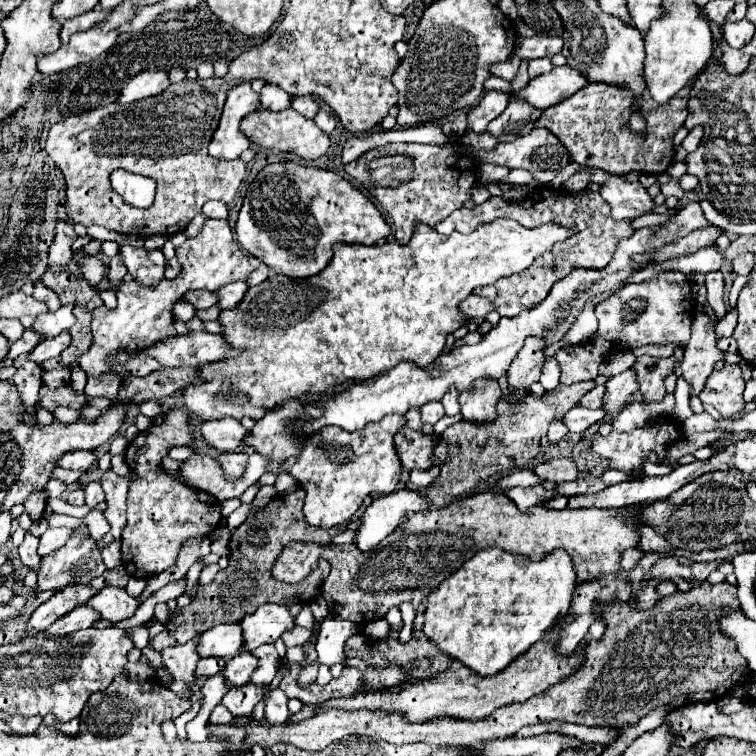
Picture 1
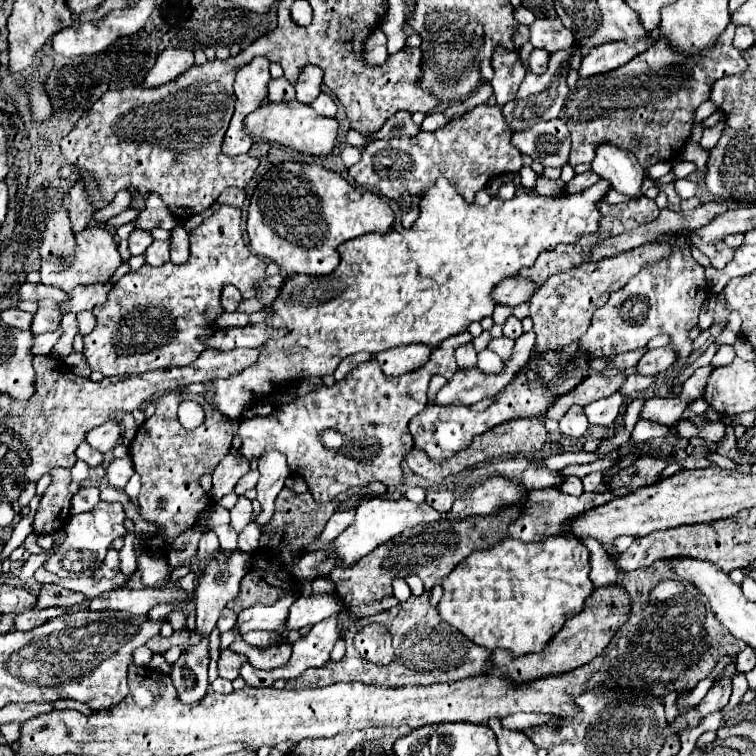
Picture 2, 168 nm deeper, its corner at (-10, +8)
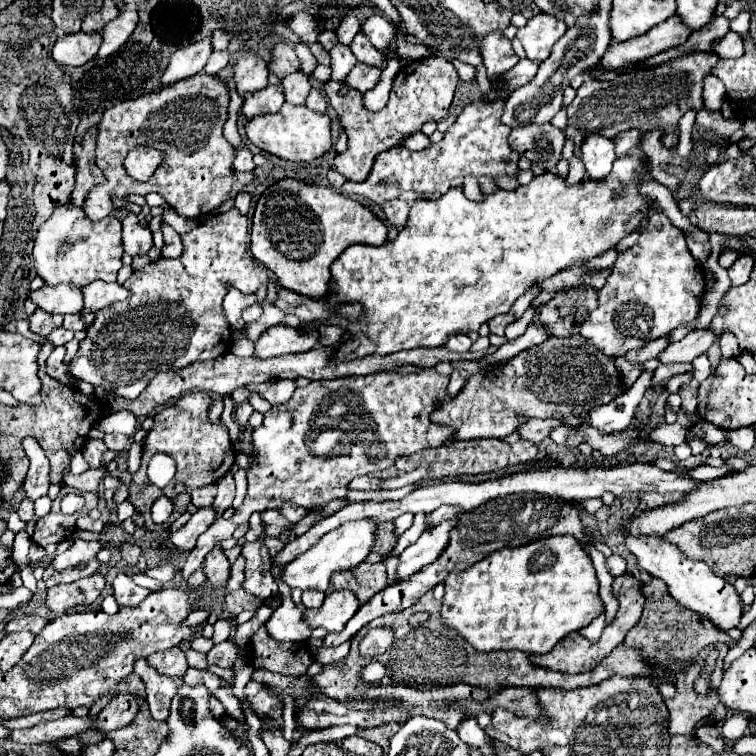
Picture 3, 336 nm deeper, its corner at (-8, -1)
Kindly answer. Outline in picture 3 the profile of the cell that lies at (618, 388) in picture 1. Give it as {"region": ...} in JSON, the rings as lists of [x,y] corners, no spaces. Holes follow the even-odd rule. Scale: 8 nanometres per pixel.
{"region":[[[710,326],[688,332],[680,342],[672,342],[658,358],[662,364],[668,362],[692,362],[696,356],[702,356],[716,342],[716,334]]]}

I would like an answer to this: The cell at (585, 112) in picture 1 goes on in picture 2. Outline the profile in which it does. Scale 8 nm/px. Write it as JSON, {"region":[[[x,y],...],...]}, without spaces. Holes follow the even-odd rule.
{"region":[[[730,23],[716,43],[712,55],[690,61],[672,55],[666,43],[654,43],[648,51],[636,55],[630,63],[600,73],[590,79],[582,79],[574,91],[568,93],[562,115],[572,135],[570,165],[592,163],[596,149],[604,143],[632,151],[640,165],[646,169],[660,161],[676,161],[690,137],[694,111],[700,103],[708,101],[712,83],[724,75],[742,73],[746,63],[746,51],[740,51],[732,43],[734,25]]]}

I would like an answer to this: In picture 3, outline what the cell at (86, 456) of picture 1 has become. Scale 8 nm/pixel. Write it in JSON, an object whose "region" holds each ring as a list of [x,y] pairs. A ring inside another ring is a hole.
{"region":[[[106,434],[104,436],[104,444],[110,450],[124,450],[128,446],[128,436],[122,436],[122,434]]]}

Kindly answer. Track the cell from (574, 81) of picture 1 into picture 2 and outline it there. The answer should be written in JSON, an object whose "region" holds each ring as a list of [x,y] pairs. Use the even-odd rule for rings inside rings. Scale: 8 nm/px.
{"region":[[[652,37],[644,43],[636,43],[636,47],[626,47],[626,43],[606,43],[606,45],[594,47],[592,51],[588,51],[582,57],[578,77],[586,79],[586,77],[592,77],[592,75],[608,73],[614,67],[622,67],[622,63],[628,63],[640,51],[646,51],[648,43],[652,43]]]}

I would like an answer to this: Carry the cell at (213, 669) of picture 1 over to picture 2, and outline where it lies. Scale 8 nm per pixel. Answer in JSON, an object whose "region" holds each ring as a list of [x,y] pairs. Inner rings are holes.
{"region":[[[240,637],[230,645],[230,649],[236,653],[244,653],[248,657],[248,661],[260,669],[282,667],[284,663],[288,663],[288,659],[292,655],[292,645],[288,645],[288,643],[280,643],[280,645],[268,647],[268,649],[256,649],[256,647],[248,645],[246,641],[242,641]]]}

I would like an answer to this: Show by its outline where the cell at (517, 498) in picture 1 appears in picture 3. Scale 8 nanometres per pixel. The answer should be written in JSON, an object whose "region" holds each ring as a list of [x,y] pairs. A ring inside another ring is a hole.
{"region":[[[458,518],[448,520],[448,522],[442,522],[442,524],[438,524],[436,528],[422,532],[422,536],[418,538],[418,542],[412,544],[412,546],[408,546],[408,548],[398,556],[398,560],[400,560],[400,564],[398,564],[398,568],[396,568],[398,580],[408,578],[410,574],[418,572],[422,566],[434,562],[434,560],[440,556],[442,548],[448,544],[450,528],[452,528],[456,522],[458,522]]]}

